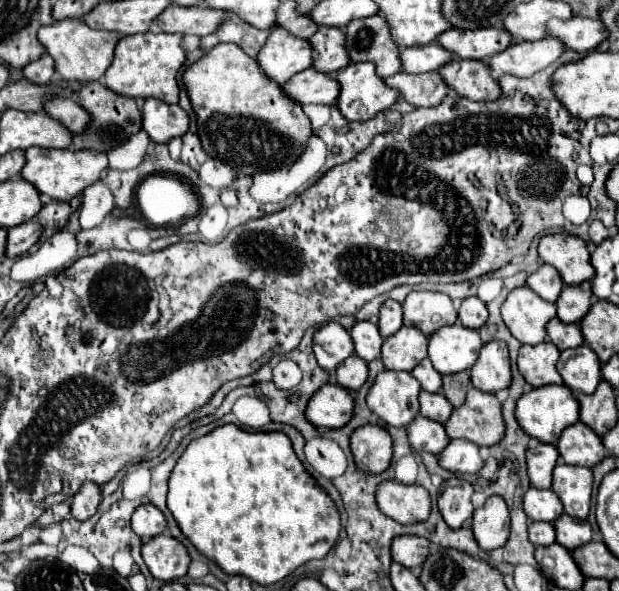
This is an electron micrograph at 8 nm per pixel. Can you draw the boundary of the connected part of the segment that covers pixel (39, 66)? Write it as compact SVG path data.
M41 55L37 61L29 63L23 69L23 75L31 81L31 83L49 83L51 75L53 75L53 59L49 59L49 55Z

